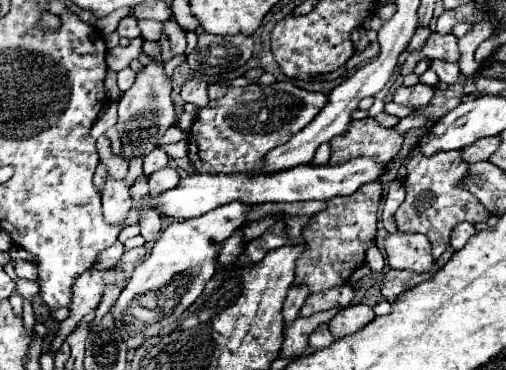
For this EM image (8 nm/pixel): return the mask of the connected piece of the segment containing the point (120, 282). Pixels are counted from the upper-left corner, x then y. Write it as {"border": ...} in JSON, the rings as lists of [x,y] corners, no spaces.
{"border":[[[93,267],[75,281],[73,303],[69,307],[71,315],[65,321],[61,321],[61,325],[59,325],[59,331],[51,343],[53,353],[61,347],[61,343],[71,333],[75,323],[79,323],[87,313],[91,313],[99,305],[103,293],[105,293],[105,287],[109,287],[109,285],[117,285],[123,289],[127,285],[127,273],[121,267],[113,267],[113,269],[105,269],[105,271]]]}

